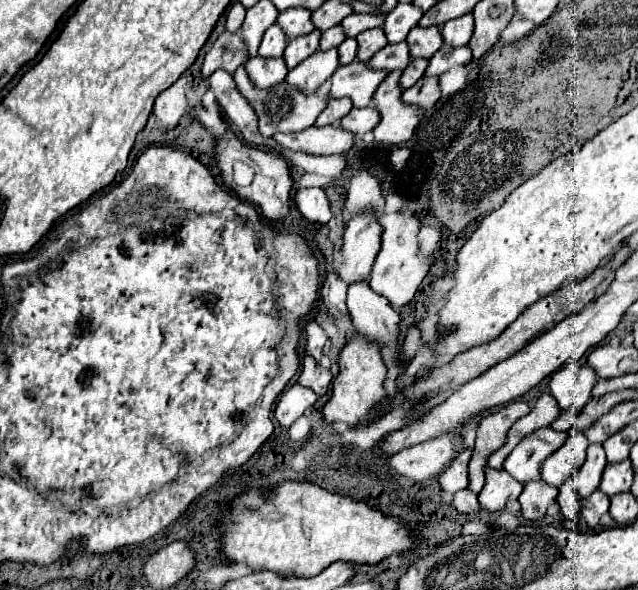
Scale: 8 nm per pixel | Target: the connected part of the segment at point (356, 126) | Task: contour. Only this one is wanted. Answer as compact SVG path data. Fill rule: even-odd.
M370 105L366 109L352 109L342 121L340 125L346 129L346 131L352 131L354 135L364 135L366 131L372 131L380 121L380 113Z

